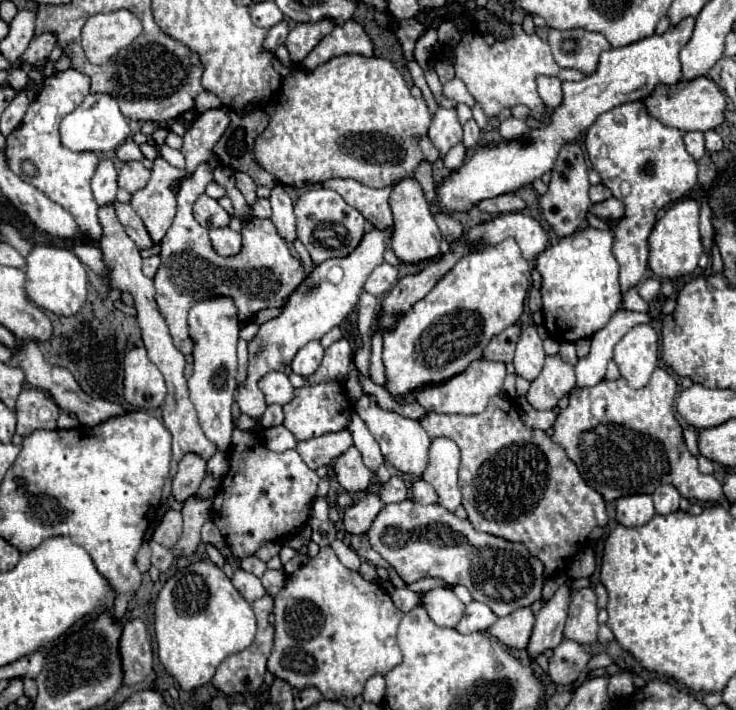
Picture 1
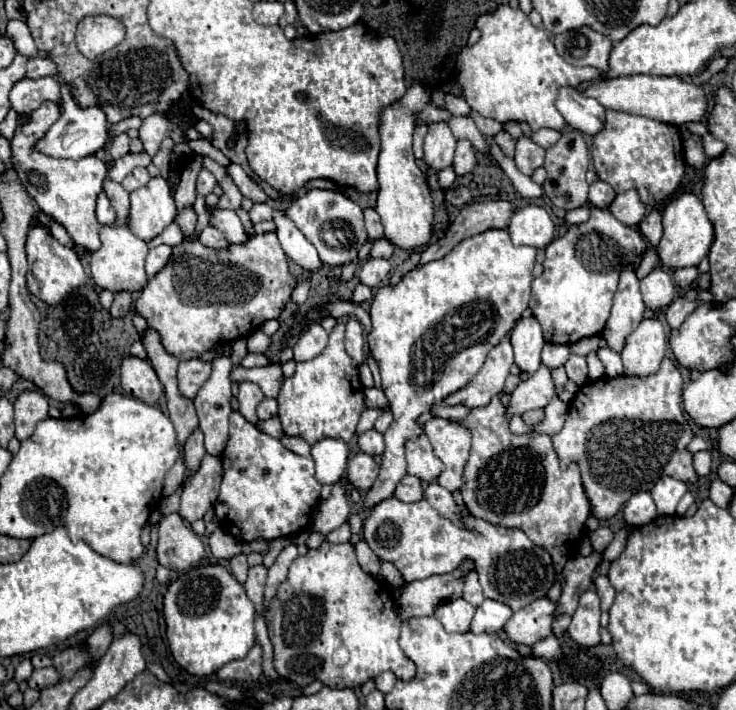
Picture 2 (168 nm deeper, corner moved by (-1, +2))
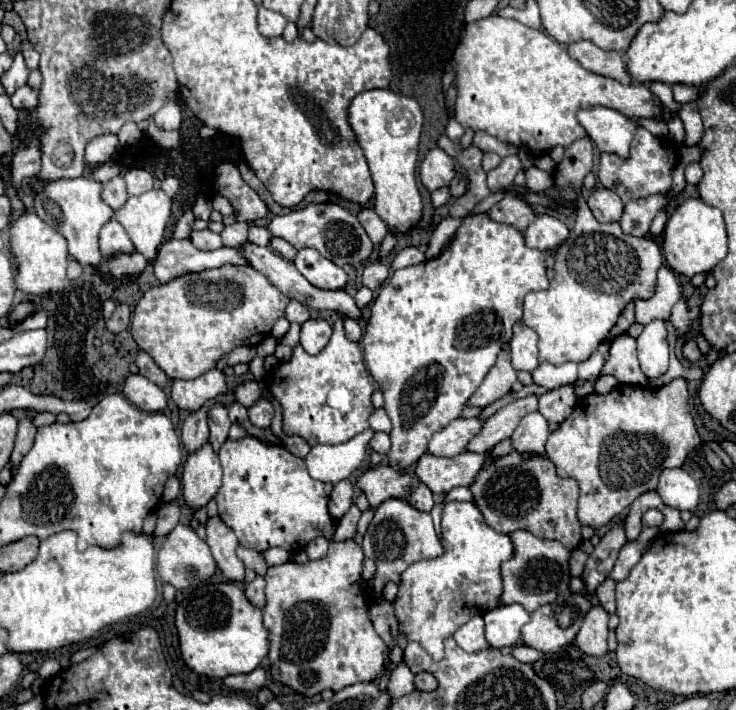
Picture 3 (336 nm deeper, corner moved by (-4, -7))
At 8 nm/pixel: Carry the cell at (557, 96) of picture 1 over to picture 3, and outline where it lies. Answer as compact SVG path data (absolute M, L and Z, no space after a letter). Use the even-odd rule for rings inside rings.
M587 108L581 110L577 118L601 152L617 154L623 160L627 158L637 128L647 128L659 138L667 136L667 122L657 122L651 118L631 118L613 108Z

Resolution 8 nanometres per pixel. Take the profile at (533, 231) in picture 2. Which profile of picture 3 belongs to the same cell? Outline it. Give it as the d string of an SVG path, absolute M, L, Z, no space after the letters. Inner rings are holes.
M537 216L537 220L525 230L525 244L537 250L551 250L565 242L569 236L569 228L557 216Z

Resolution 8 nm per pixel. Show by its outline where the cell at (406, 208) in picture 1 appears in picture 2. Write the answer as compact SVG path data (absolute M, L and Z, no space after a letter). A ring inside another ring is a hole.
M414 83L406 95L400 99L400 103L386 107L382 111L382 123L380 123L380 137L382 137L382 151L378 157L378 205L376 213L382 219L384 225L384 237L406 251L422 249L432 239L432 221L434 221L434 209L432 209L432 197L430 189L426 185L426 179L416 165L414 153L412 153L412 133L414 133L414 119L416 115L426 107L430 101L430 91Z

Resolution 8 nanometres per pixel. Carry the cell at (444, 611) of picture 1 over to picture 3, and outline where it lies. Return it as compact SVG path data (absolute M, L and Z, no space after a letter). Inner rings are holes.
M475 616L467 624L463 624L453 634L453 638L467 652L479 652L479 650L489 648L487 640L485 640L485 628L483 628L483 618L481 616Z

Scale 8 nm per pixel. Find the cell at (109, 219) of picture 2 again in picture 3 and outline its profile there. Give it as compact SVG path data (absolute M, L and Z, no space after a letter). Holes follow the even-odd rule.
M111 220L101 228L99 246L105 262L115 254L131 254L135 250L135 246L131 244L131 238L127 236L127 232L117 220Z

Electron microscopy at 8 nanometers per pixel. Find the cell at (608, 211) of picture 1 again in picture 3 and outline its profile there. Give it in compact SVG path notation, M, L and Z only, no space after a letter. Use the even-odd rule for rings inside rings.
M669 192L659 194L659 196L647 196L639 200L631 200L625 204L625 212L621 216L621 228L627 234L633 236L645 236L649 232L649 226L657 212L667 208L671 204Z

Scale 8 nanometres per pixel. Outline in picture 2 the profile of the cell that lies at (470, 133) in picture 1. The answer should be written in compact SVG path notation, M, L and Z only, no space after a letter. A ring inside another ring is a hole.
M460 139L456 147L456 157L454 157L454 171L458 175L466 175L468 171L472 171L474 165L476 165L476 157L474 157L472 143L468 139Z

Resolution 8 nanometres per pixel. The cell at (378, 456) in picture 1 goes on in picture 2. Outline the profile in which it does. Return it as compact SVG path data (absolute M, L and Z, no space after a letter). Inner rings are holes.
M370 429L358 437L358 447L372 457L382 455L384 453L384 435L378 433L376 429Z

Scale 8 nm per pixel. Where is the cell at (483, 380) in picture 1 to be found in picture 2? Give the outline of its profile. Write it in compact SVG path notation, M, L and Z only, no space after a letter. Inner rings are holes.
M504 337L484 361L478 375L464 385L460 391L454 391L444 399L446 405L464 405L468 409L474 407L486 407L494 395L498 395L504 389L504 381L510 373L510 367L514 363L514 353L510 339Z

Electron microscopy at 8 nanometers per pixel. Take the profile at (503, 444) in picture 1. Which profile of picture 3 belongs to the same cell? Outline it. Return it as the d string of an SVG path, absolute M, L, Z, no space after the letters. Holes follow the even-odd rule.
M509 452L479 472L471 492L485 522L499 532L529 530L539 538L559 540L571 550L581 542L581 524L577 520L579 486L573 478L559 478L549 458Z

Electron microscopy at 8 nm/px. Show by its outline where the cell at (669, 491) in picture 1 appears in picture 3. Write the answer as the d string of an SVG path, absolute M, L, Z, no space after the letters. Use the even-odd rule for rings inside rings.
M665 468L659 474L657 492L667 506L695 514L699 504L699 488L693 476L683 468Z

